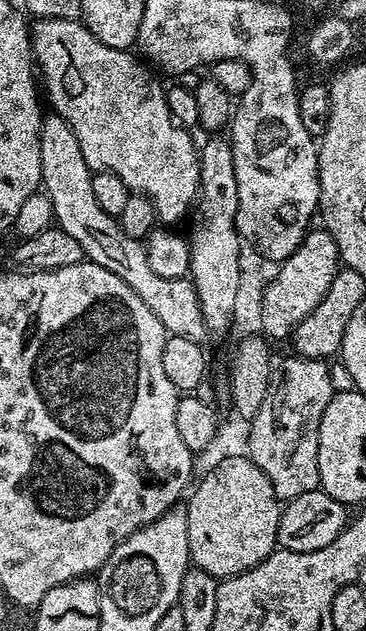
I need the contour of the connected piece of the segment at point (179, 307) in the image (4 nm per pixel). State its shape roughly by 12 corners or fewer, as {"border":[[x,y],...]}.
{"border":[[44,116],[41,185],[54,224],[113,271],[170,336],[202,342],[195,284],[161,279],[144,242],[101,211],[81,143]]}

